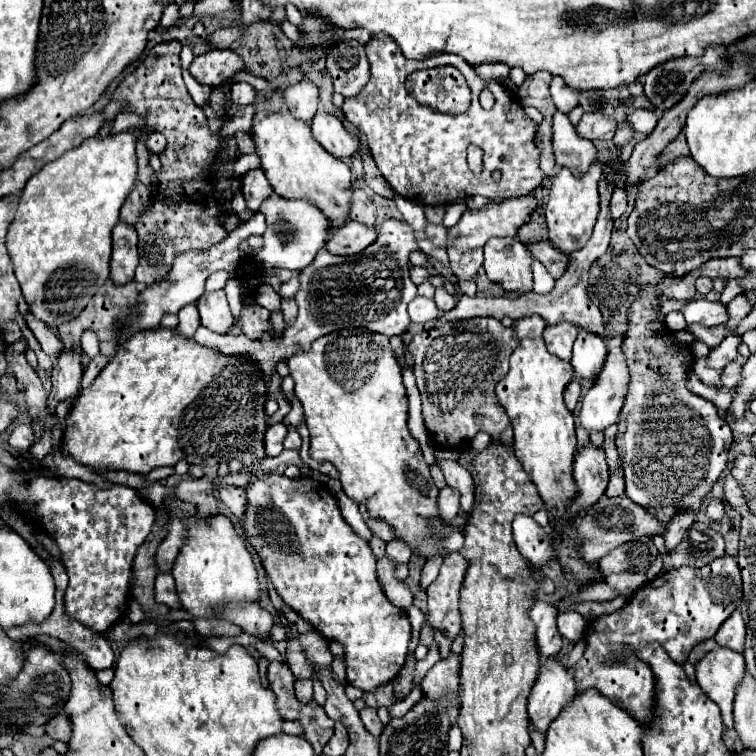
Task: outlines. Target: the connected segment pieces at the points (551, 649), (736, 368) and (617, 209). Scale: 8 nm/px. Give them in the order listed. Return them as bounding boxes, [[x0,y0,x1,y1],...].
[[530,602,562,660],[722,362,742,388],[610,188,628,218]]

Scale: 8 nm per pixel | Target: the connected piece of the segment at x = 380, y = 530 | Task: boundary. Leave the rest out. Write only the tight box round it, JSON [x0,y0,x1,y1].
[367,519,393,543]

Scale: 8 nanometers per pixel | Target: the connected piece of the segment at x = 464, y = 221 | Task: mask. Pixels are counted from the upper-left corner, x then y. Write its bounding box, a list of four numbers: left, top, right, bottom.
[446,190,536,278]

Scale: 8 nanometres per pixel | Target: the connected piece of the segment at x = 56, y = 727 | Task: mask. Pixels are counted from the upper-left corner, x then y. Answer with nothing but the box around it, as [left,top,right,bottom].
[44,714,72,742]

